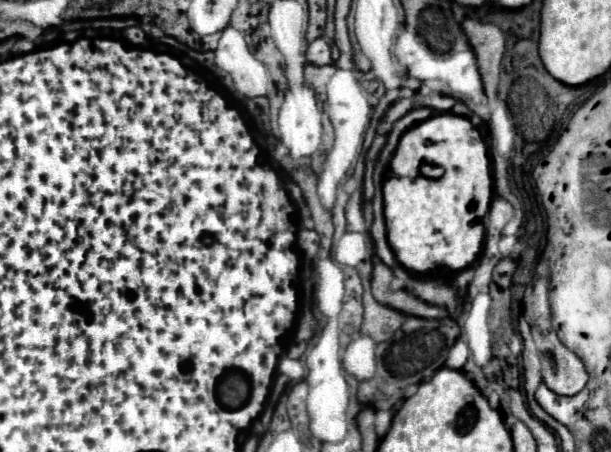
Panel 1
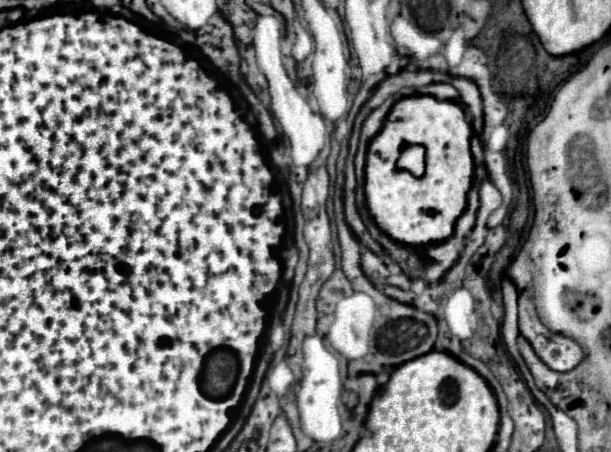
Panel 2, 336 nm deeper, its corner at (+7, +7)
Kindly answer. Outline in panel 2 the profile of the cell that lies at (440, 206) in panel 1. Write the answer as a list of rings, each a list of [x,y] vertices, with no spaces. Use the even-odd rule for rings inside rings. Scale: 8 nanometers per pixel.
[[[405,97],[393,105],[387,121],[369,145],[365,165],[365,197],[369,213],[381,231],[401,245],[427,247],[453,235],[455,221],[467,209],[467,195],[473,185],[473,129],[461,105],[437,101],[435,97]],[[421,143],[427,149],[425,175],[415,179],[409,171],[393,169],[403,145]]]

